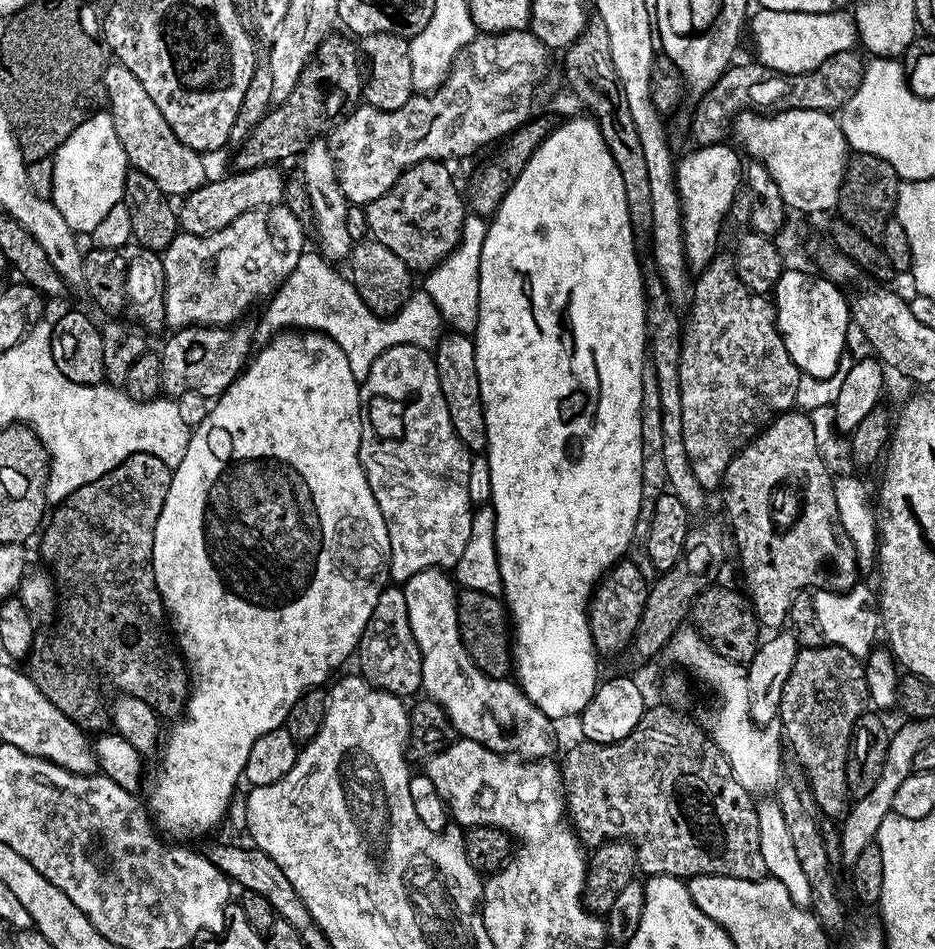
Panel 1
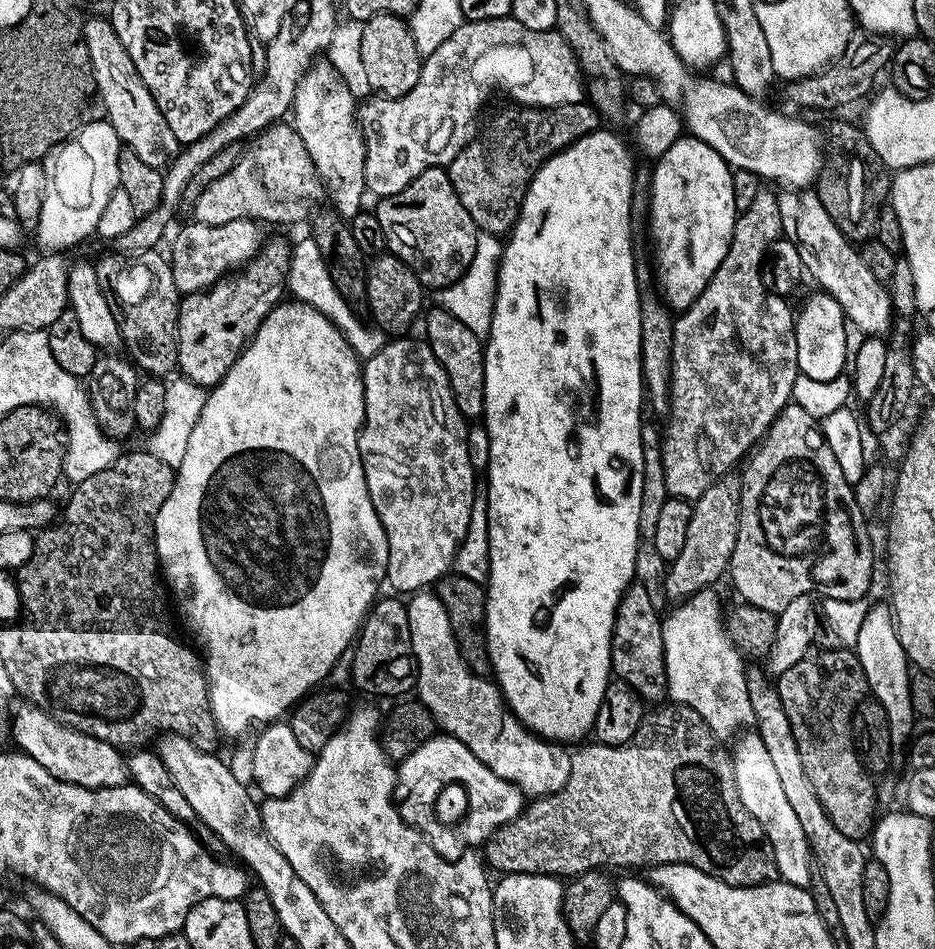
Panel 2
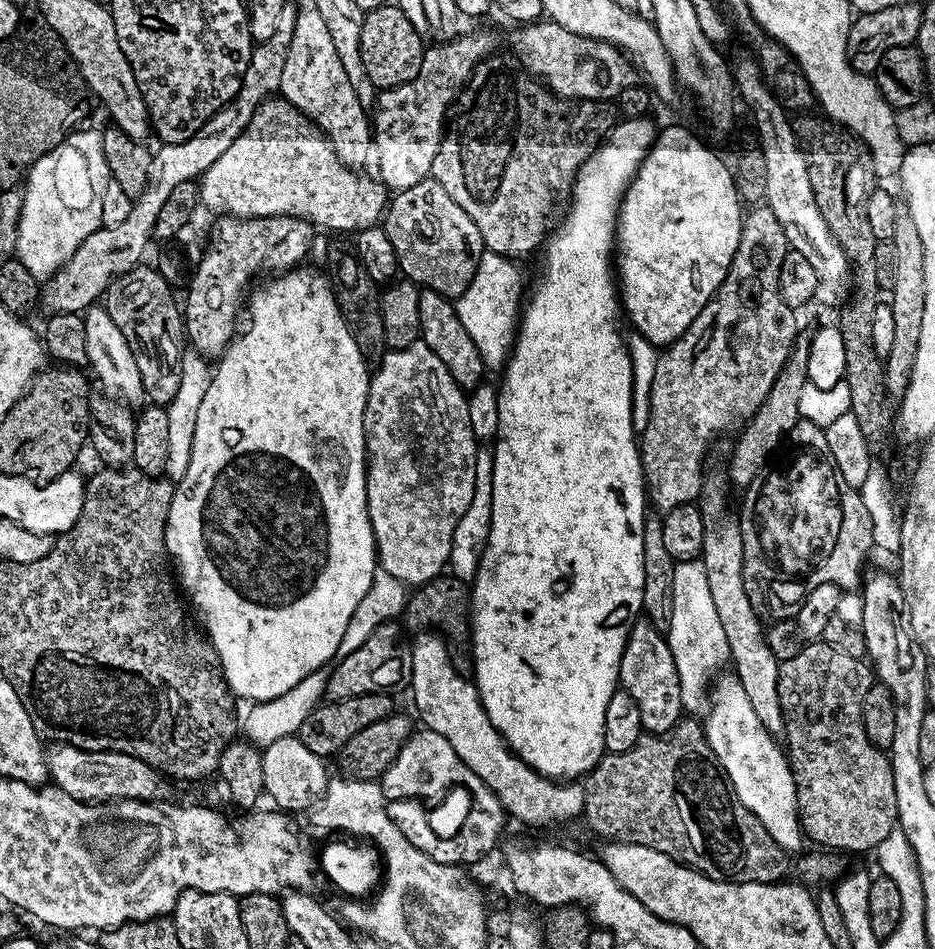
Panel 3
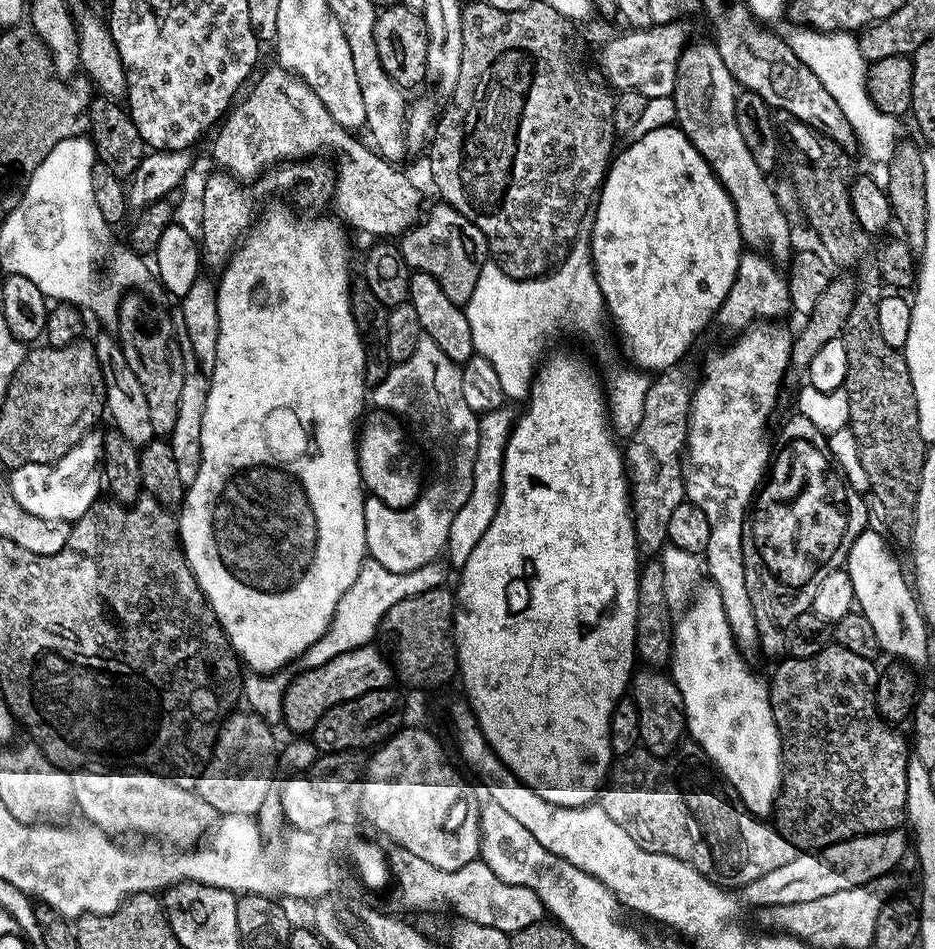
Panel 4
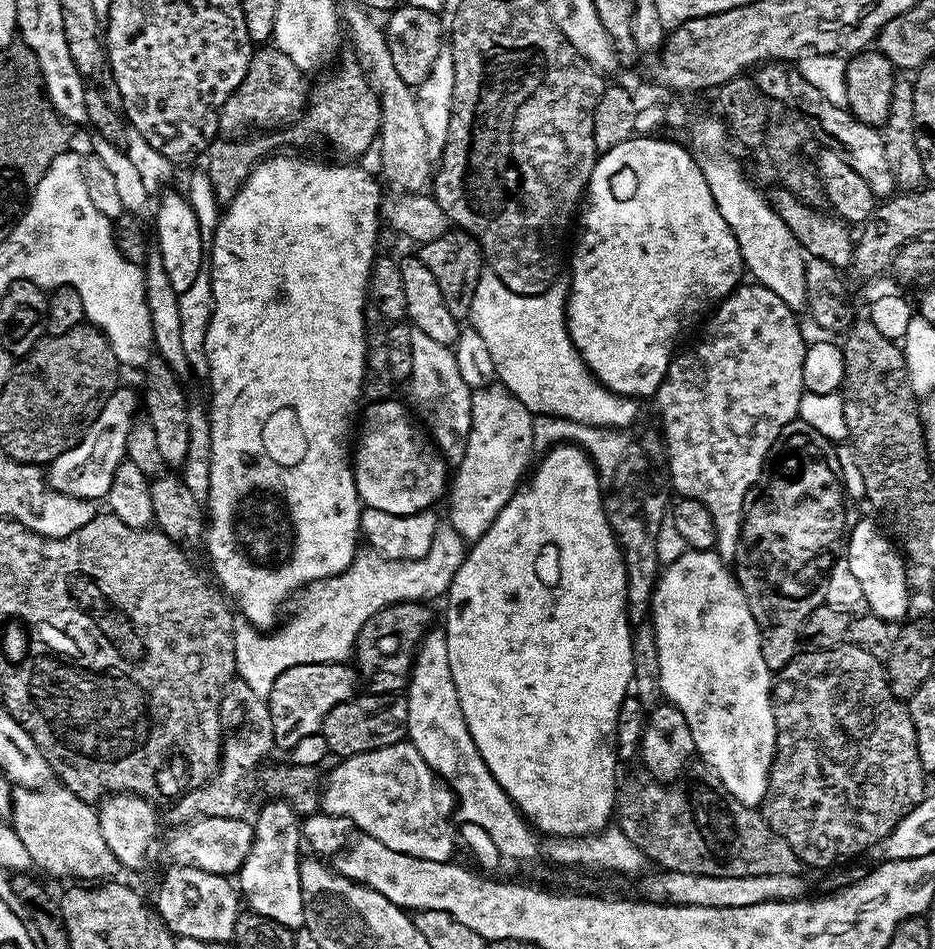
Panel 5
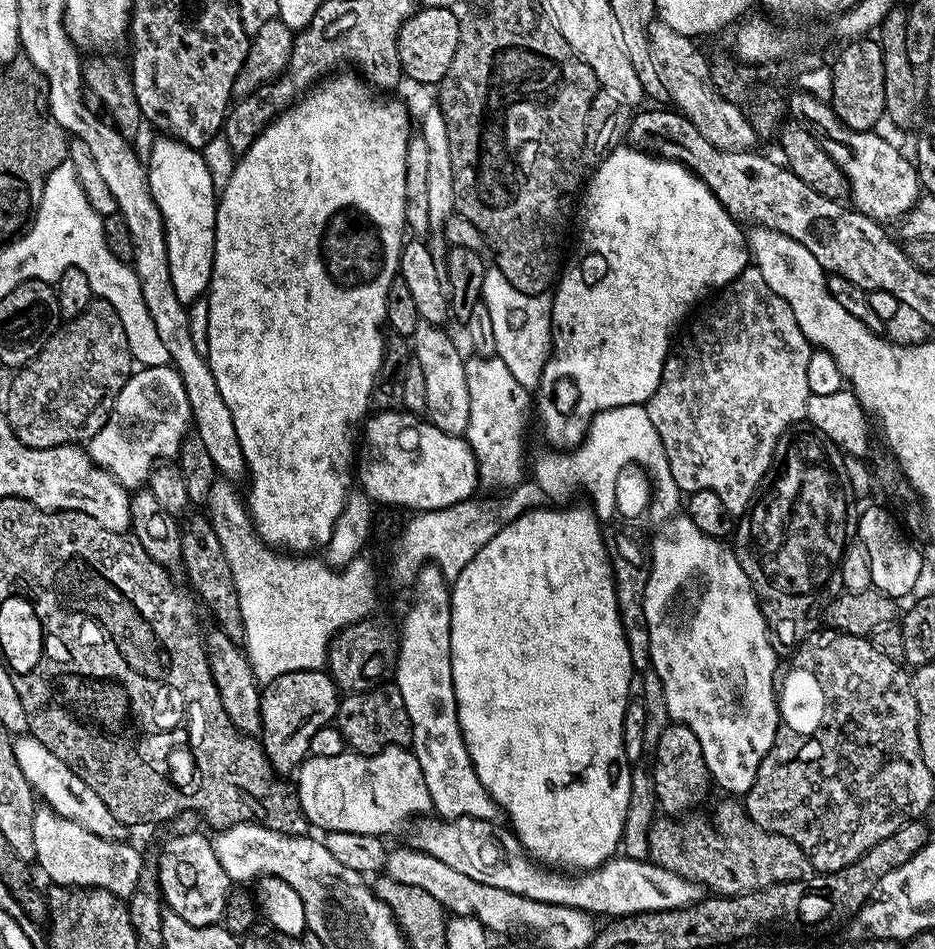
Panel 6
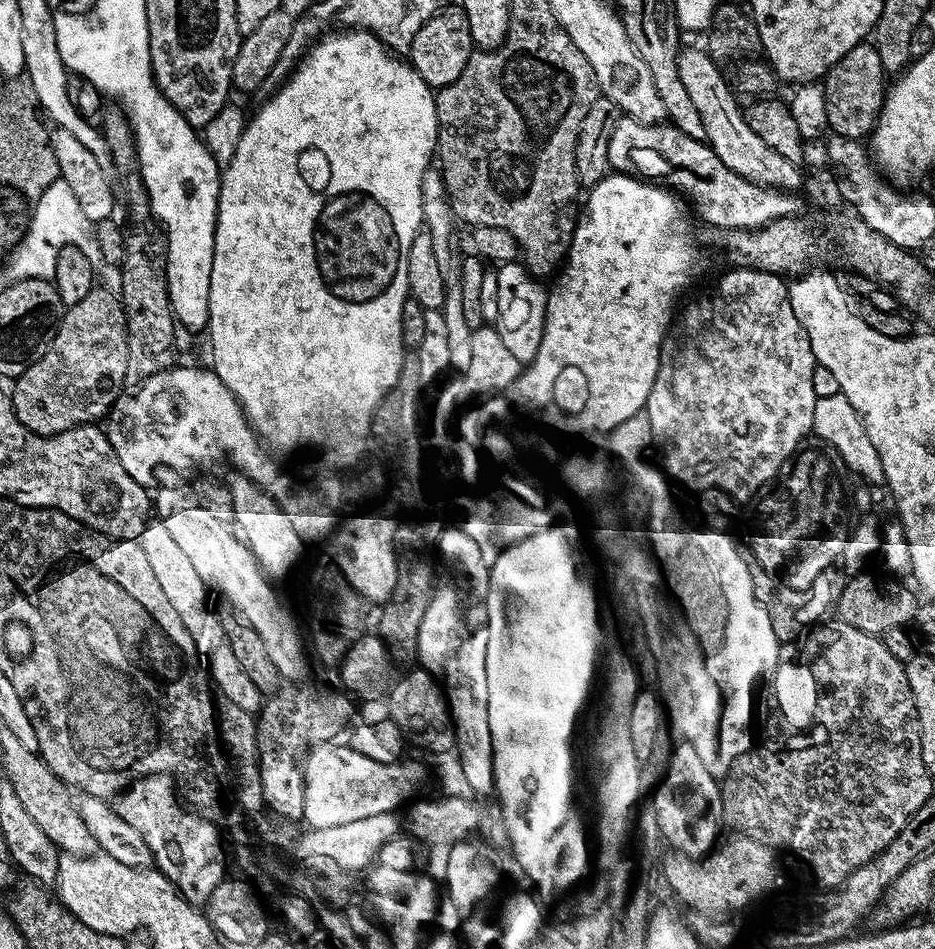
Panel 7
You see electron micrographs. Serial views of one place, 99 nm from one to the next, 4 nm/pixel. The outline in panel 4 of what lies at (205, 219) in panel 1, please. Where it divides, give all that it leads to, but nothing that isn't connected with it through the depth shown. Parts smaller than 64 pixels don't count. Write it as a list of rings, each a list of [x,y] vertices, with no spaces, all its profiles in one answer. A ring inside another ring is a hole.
[[[273,66],[269,72],[258,76],[255,77],[256,85],[254,80],[247,89],[248,97],[244,101],[241,99],[227,113],[215,133],[212,156],[216,159],[217,169],[241,182],[255,181],[270,166],[279,165],[279,160],[290,159],[292,152],[299,148],[304,152],[310,151],[312,144],[308,140],[317,140],[336,155],[332,208],[345,225],[348,223],[374,236],[372,238],[388,240],[402,236],[419,221],[422,198],[417,186],[397,169],[399,167],[393,161],[384,159],[367,143],[359,144],[349,129],[334,122],[334,118],[330,118],[330,110],[320,107],[318,94],[314,94],[310,86],[306,86],[293,72],[279,66]]]

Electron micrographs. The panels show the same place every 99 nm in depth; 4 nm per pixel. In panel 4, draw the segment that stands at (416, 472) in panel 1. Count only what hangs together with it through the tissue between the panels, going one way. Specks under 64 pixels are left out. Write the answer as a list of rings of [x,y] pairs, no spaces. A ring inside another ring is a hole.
[[[423,334],[418,338],[418,346],[414,346],[414,354],[410,354],[406,362],[392,364],[386,378],[382,378],[382,382],[371,389],[370,400],[371,403],[372,400],[376,403],[373,405],[379,411],[391,412],[401,421],[409,425],[412,423],[428,439],[428,448],[436,463],[432,481],[423,485],[419,498],[410,507],[388,508],[374,495],[369,495],[364,502],[368,556],[392,572],[418,570],[441,559],[448,547],[450,522],[454,522],[454,514],[458,514],[458,510],[462,510],[462,505],[466,503],[466,498],[470,498],[470,490],[474,486],[474,458],[478,458],[478,413],[466,404],[465,395],[462,394],[461,365],[446,358],[446,354],[442,354],[438,347],[438,342]]]

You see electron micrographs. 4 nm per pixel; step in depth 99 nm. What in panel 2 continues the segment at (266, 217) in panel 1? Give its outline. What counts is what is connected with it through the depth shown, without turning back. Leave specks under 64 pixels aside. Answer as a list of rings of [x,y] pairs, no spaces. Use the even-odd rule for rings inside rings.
[[[235,220],[222,226],[189,222],[176,236],[172,244],[170,263],[174,274],[174,286],[181,294],[202,292],[212,287],[225,276],[241,269],[255,258],[265,243],[266,236],[260,233],[261,225],[255,220]]]

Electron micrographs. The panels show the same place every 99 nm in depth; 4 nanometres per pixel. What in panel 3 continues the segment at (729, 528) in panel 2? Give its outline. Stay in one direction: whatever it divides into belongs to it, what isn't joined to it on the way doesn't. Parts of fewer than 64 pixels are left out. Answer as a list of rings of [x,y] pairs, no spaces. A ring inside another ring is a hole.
[[[797,343],[792,350],[792,355],[782,366],[778,378],[774,378],[774,386],[770,386],[770,394],[764,399],[764,404],[751,413],[752,421],[741,430],[740,437],[732,448],[732,457],[728,460],[728,472],[726,471],[727,479],[733,485],[736,483],[740,490],[747,489],[749,482],[764,469],[776,449],[784,443],[784,437],[788,435],[788,431],[794,427],[797,420],[801,419],[800,399],[802,390],[808,384],[807,361],[807,343]]]

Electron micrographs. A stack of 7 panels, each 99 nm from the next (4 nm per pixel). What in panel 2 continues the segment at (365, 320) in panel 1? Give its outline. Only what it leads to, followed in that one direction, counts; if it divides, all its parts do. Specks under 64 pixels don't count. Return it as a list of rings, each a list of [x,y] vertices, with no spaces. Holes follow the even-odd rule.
[[[311,238],[295,241],[292,244],[292,257],[290,258],[290,270],[288,271],[287,291],[293,301],[301,304],[309,304],[314,310],[321,312],[346,338],[346,342],[355,350],[361,361],[370,359],[386,343],[386,337],[379,328],[371,323],[359,320],[355,316],[353,305],[349,304],[342,294],[338,294],[338,286],[334,286],[334,278],[330,278],[330,270],[326,270],[326,262],[322,262],[322,254],[318,254],[318,246],[314,246]]]

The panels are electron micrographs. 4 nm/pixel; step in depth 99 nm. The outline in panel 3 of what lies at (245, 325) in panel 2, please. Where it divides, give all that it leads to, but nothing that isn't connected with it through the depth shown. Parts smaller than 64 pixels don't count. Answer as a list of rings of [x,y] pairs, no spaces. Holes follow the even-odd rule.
[[[221,215],[220,220],[216,224],[216,229],[212,232],[212,241],[208,244],[208,249],[204,252],[204,257],[196,264],[196,273],[191,273],[190,279],[187,281],[186,289],[188,288],[188,293],[185,294],[184,300],[182,296],[182,332],[186,337],[188,335],[188,340],[190,343],[191,351],[199,352],[201,356],[205,358],[219,358],[224,355],[225,348],[232,343],[234,339],[234,333],[237,331],[236,328],[236,315],[241,315],[242,305],[246,300],[246,293],[249,291],[252,279],[255,278],[259,272],[268,272],[264,274],[282,274],[287,270],[292,270],[297,267],[296,264],[304,255],[308,252],[308,247],[312,244],[312,232],[314,232],[313,225],[307,220],[300,220],[296,216],[225,216]]]

